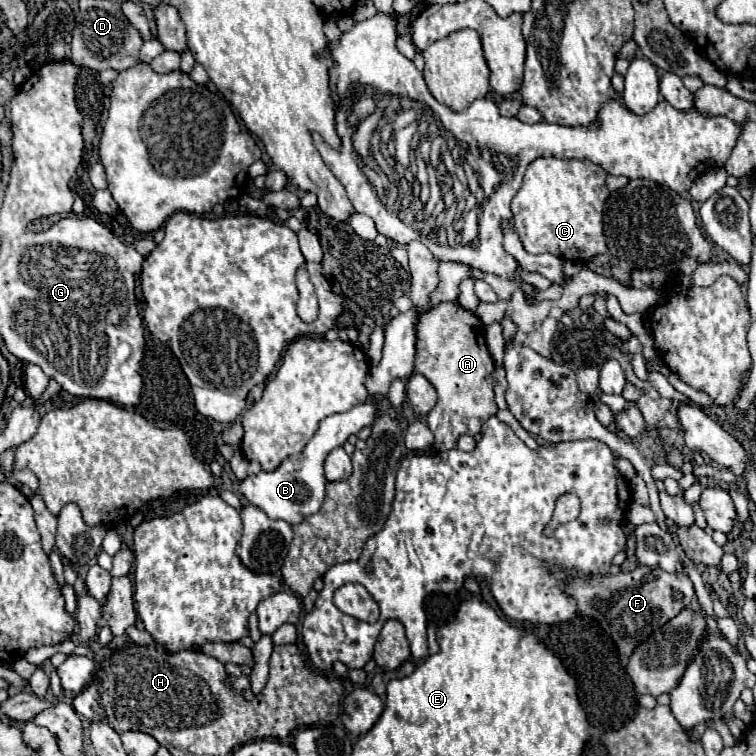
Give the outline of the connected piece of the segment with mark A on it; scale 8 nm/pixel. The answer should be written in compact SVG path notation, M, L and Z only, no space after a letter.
M443 302L417 322L415 368L437 390L439 400L427 414L427 424L435 434L435 448L441 452L457 448L461 434L475 436L485 418L497 414L493 394L493 358L485 342L485 328L479 318L455 302Z

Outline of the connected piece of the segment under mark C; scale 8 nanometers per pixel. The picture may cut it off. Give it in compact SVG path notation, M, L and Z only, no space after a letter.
M537 158L527 166L523 186L513 198L511 210L515 220L515 230L523 242L523 248L531 254L553 254L573 262L589 262L593 256L607 252L607 242L603 234L603 204L609 198L605 184L605 170L591 160L555 160Z

